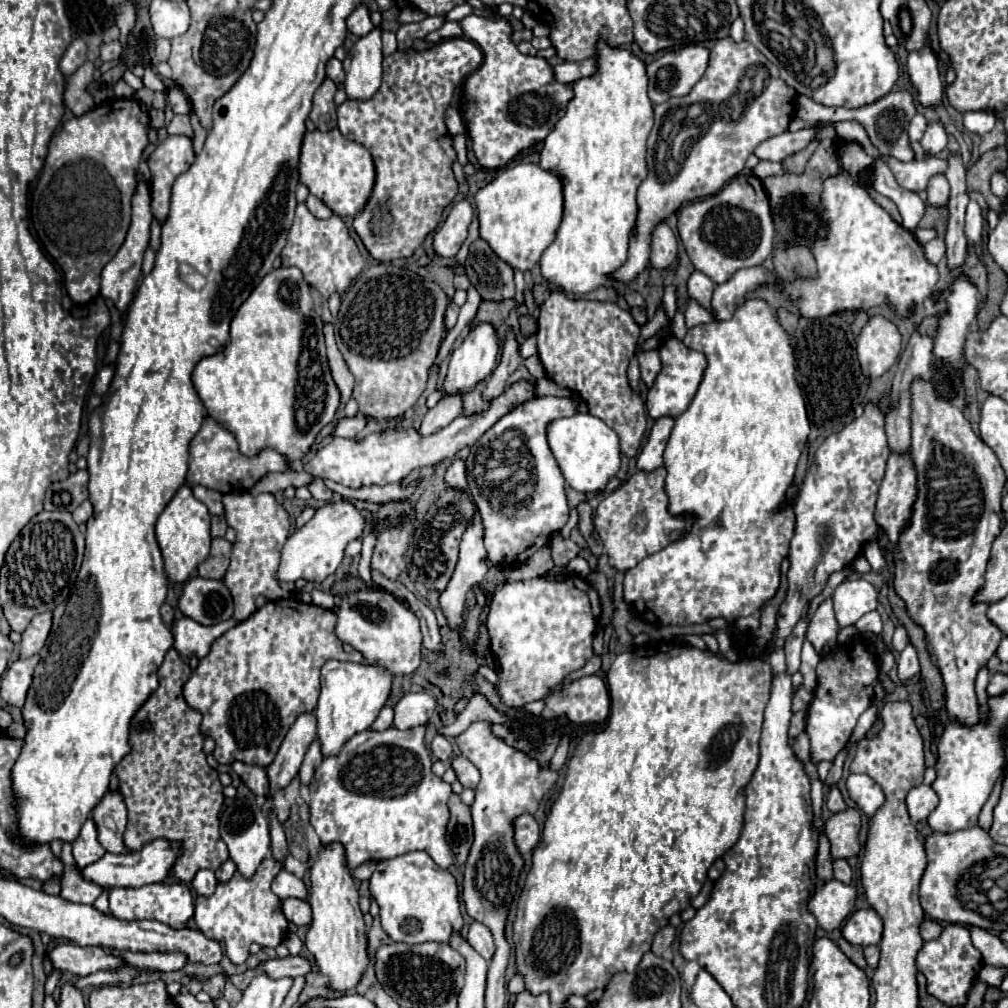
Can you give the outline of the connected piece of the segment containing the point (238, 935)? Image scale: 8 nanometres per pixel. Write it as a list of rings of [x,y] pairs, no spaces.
[[[269,855],[263,859],[257,873],[249,881],[243,879],[241,873],[235,873],[229,883],[225,885],[219,883],[209,899],[197,897],[195,903],[197,927],[205,931],[209,939],[217,939],[225,947],[227,957],[237,965],[245,963],[251,943],[259,943],[261,947],[277,947],[287,933],[289,923],[279,911],[281,899],[277,899],[277,895],[273,895],[271,891],[271,883],[279,871],[281,871],[281,863],[277,863]]]

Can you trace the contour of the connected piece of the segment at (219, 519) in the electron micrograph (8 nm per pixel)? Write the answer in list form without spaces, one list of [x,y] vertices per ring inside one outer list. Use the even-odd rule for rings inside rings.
[[[215,515],[213,519],[211,519],[211,535],[213,537],[223,537],[225,535],[225,531],[227,531],[227,521],[225,521],[225,517],[223,515]]]

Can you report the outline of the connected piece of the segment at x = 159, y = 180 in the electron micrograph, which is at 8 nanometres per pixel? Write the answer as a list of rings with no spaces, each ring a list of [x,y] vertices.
[[[169,135],[149,157],[151,169],[151,209],[153,217],[163,225],[169,215],[171,187],[195,159],[193,141],[183,135]]]

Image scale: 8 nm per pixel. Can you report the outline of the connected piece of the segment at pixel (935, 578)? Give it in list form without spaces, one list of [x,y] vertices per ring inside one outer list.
[[[929,381],[913,383],[913,413],[911,413],[911,461],[917,471],[917,499],[911,509],[907,527],[901,531],[893,549],[895,555],[895,591],[903,599],[909,617],[925,631],[929,651],[941,669],[945,681],[947,713],[951,719],[961,719],[967,725],[979,721],[975,677],[977,671],[997,651],[1003,631],[987,619],[987,603],[975,601],[975,595],[985,583],[985,565],[993,541],[1001,533],[1001,491],[1005,473],[995,453],[973,433],[963,411],[941,399]]]

